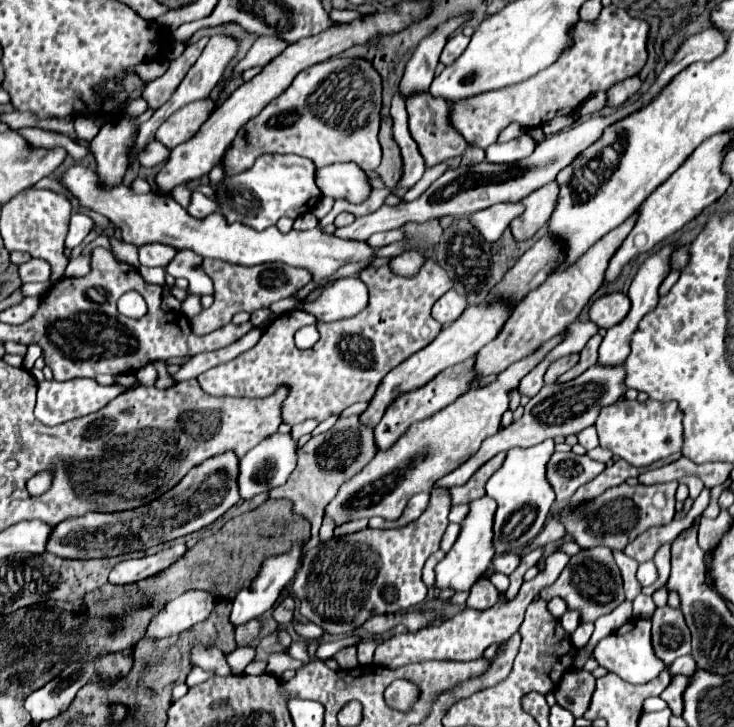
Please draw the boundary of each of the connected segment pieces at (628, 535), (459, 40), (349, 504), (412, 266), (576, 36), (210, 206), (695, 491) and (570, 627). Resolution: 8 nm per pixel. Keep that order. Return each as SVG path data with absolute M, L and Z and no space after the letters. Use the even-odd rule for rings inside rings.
M667 482L667 484L653 484L653 486L629 486L629 484L619 484L615 488L609 488L601 496L597 496L591 502L583 502L575 508L553 508L551 516L559 516L563 520L563 526L567 528L567 534L573 536L573 540L581 548L595 548L595 546L607 546L611 550L623 550L629 542L633 542L639 534L653 526L663 526L669 524L675 516L675 490L677 482ZM657 492L663 492L667 498L667 504L663 508L657 508L653 504L653 496Z
M459 32L459 34L455 34L451 40L447 40L447 44L445 44L445 48L443 48L443 54L441 54L441 62L445 64L445 66L449 66L451 62L455 62L463 52L465 52L465 48L469 46L469 36L465 36L463 32Z
M553 336L547 344L543 344L537 352L531 356L511 364L505 372L497 376L493 384L487 384L483 388L473 388L459 396L453 404L437 412L435 416L421 420L413 424L407 434L397 440L397 444L385 452L377 452L375 458L357 472L351 480L339 488L337 496L327 504L325 516L333 518L337 524L349 522L349 520L361 520L361 518L385 518L385 520L397 520L403 514L403 508L411 500L411 496L425 492L433 486L435 480L443 478L445 474L453 472L457 466L461 466L465 460L469 460L481 446L481 442L489 436L493 436L501 424L503 412L509 408L509 390L519 386L519 380L539 364L545 354L557 346L561 340L559 336Z
M411 248L411 250L405 250L403 254L391 258L389 268L391 268L391 272L395 272L399 276L415 276L415 272L419 272L423 264L425 264L423 252Z
M605 6L595 22L575 24L571 28L573 46L559 56L555 64L539 72L537 76L519 82L515 86L485 92L467 100L453 104L451 122L459 134L471 144L479 148L487 148L497 142L499 132L511 122L521 124L523 128L543 126L555 116L565 116L577 110L591 94L599 90L607 90L615 82L637 76L647 64L647 42L649 42L649 22L643 18L629 16L627 10Z
M193 192L191 194L191 206L189 206L189 214L195 218L205 218L209 214L213 214L217 210L217 204L209 198L205 198L205 194L201 192Z
M685 476L683 480L679 480L679 482L685 482L687 486L689 486L689 498L691 500L695 500L697 496L699 496L699 492L701 492L701 488L703 488L703 482L697 478L697 476Z
M567 610L567 612L563 614L563 618L561 618L561 626L565 628L567 634L573 634L575 628L579 626L579 616L577 616L577 612L575 612L575 610Z

